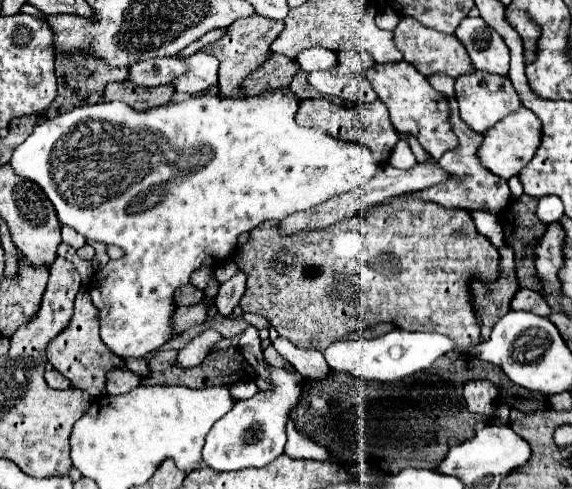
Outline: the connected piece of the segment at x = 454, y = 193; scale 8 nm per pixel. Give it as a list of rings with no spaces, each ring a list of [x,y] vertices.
[[[431,75],[429,77],[429,83],[443,95],[451,97],[449,99],[449,119],[451,119],[451,127],[453,127],[453,133],[457,135],[459,139],[459,145],[453,149],[453,151],[447,151],[439,161],[437,165],[441,169],[445,169],[445,173],[449,175],[449,179],[445,183],[437,183],[429,189],[423,189],[417,193],[417,197],[421,199],[427,199],[427,201],[435,201],[443,207],[465,207],[465,209],[481,209],[481,211],[491,211],[491,213],[499,213],[505,203],[509,203],[509,197],[511,197],[511,191],[509,191],[509,185],[505,179],[497,179],[497,175],[489,173],[487,167],[483,167],[481,159],[477,159],[477,147],[481,147],[481,139],[483,135],[481,133],[475,133],[471,127],[467,127],[463,123],[463,119],[457,115],[457,101],[453,99],[455,91],[453,91],[453,83],[455,79],[453,77],[447,77],[447,75]]]

